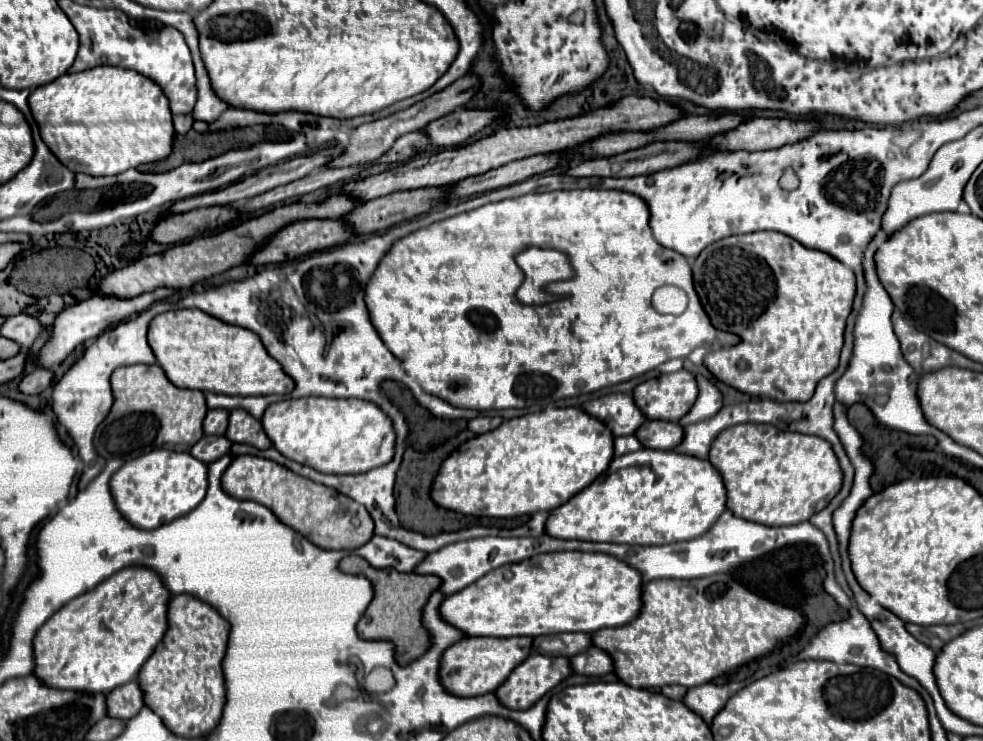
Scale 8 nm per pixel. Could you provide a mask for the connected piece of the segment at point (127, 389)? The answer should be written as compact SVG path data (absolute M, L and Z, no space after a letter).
M132 364L116 368L112 374L114 406L108 418L96 430L96 450L106 460L138 458L154 448L172 446L190 450L202 436L202 420L208 412L204 392L174 386L158 364Z

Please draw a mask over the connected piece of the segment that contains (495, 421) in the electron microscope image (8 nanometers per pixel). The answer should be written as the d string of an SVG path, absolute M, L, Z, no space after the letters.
M478 416L468 422L468 428L476 434L486 434L486 432L496 430L502 422L504 422L504 418L500 418L500 416Z

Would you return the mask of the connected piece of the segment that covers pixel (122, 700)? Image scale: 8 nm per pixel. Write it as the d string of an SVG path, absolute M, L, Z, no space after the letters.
M128 682L128 686L118 686L108 694L108 716L130 720L144 706L144 692L138 682Z

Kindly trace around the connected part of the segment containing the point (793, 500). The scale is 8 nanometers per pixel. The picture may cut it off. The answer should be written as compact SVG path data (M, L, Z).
M738 424L718 434L708 460L720 470L734 516L766 526L810 520L842 490L844 472L828 442L808 434L784 432L772 424Z

